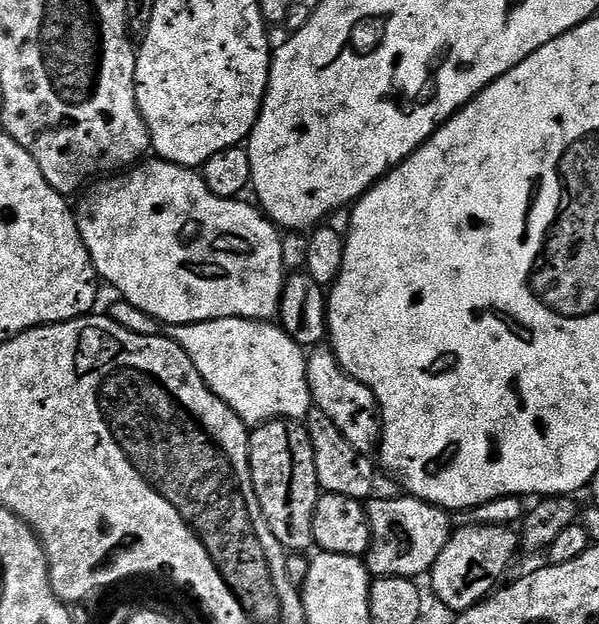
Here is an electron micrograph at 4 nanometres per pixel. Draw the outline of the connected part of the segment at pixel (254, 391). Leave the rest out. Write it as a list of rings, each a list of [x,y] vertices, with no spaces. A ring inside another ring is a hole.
[[[223,317],[189,325],[169,325],[166,336],[190,355],[190,363],[198,367],[198,375],[202,375],[206,387],[249,427],[264,421],[304,419],[313,408],[306,383],[305,350],[279,324]]]

